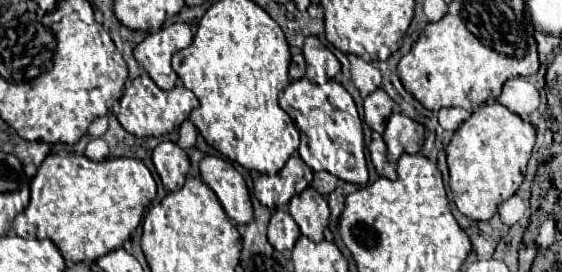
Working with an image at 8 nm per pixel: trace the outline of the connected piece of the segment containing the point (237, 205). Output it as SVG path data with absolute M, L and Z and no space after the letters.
M205 156L199 162L199 172L203 182L217 194L229 218L233 218L237 224L251 222L253 206L247 184L229 160L219 156Z

